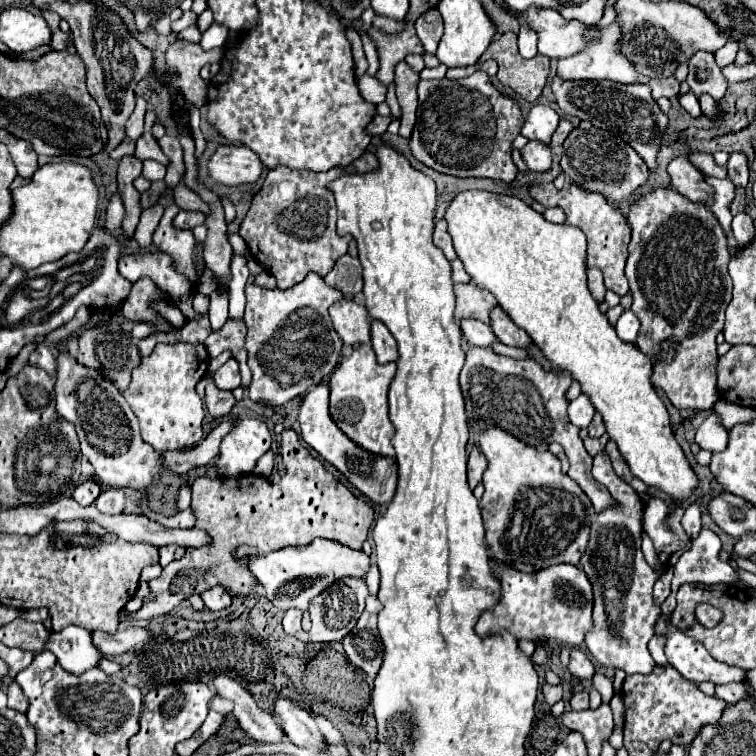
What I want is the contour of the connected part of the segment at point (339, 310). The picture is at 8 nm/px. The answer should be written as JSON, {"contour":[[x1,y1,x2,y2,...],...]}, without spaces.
{"contour":[[343,298,329,308,333,328,347,346,369,342,371,320,363,304,357,304,351,298]]}

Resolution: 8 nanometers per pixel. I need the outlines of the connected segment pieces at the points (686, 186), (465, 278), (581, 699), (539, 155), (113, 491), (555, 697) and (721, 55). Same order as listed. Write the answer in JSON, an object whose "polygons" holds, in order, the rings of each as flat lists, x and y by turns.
{"polygons":[[[687,158,671,160,667,172,679,194,687,196,693,202,705,202,707,206,711,204,711,186,705,182,703,172,697,170]],[[453,260,451,266,453,266,453,282,471,282,471,276,463,268,461,260]],[[581,690,577,694,573,694,573,698,569,700,571,708,573,710,587,710,589,708,589,696,587,696,587,690]],[[529,140,527,146,521,150,529,170,537,170,537,172,545,172,551,166,551,148,547,148,547,144,539,144,537,140]],[[107,488,99,494,99,498,95,500,95,506,99,508,99,512,103,514,121,514,123,512,123,504,125,504,125,494,123,490,117,488]],[[545,684,543,686,543,694,545,694,547,704,553,706,555,702,559,702,563,698,563,688,561,686,549,686,549,684]],[[729,40,722,48,714,53,716,64,722,68,735,61,740,46,734,40]]]}

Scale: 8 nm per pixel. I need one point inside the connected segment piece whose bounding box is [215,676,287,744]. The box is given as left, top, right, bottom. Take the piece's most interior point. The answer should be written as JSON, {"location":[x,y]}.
{"location":[260,726]}

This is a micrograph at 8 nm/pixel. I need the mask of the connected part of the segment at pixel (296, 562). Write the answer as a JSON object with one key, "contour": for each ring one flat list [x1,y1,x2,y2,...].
{"contour":[[315,538,311,544,303,548,283,548,271,554,257,554,251,546,241,546,235,554,237,558,249,558,249,570,263,584,265,596,281,610,297,608,303,614,309,612,309,604,315,596,323,592,323,588,331,588,337,580,355,576,363,578,367,568,371,566,371,558,363,550,353,550,341,544,335,544,327,538]]}

